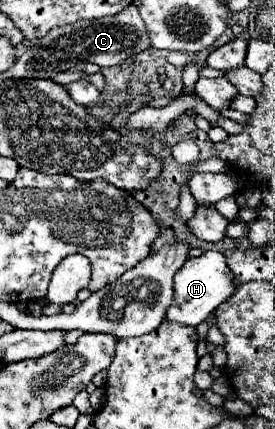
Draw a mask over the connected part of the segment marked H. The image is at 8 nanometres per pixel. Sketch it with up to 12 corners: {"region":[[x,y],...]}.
{"region":[[218,250],[188,258],[174,278],[168,322],[198,326],[232,292]]}

